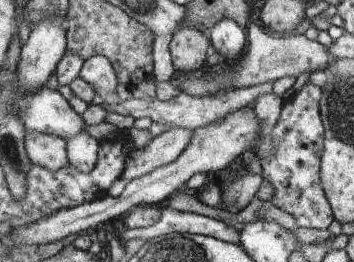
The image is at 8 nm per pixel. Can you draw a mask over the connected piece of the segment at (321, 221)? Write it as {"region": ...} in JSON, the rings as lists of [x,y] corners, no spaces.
{"region":[[[307,82],[301,91],[284,100],[279,119],[275,121],[271,137],[274,139],[273,155],[260,159],[262,176],[275,188],[273,205],[295,217],[299,228],[325,230],[333,223],[333,211],[321,185],[321,152],[324,146],[324,127],[319,113],[322,89]]]}

